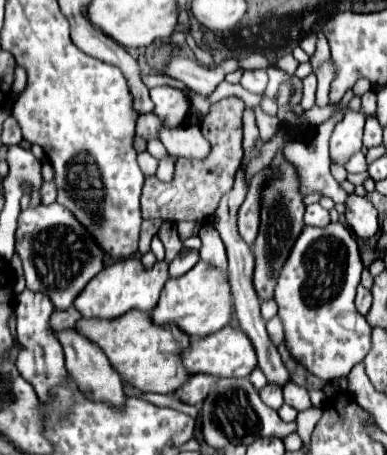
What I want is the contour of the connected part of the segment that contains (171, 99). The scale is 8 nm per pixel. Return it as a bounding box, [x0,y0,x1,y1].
[150,85,190,127]

